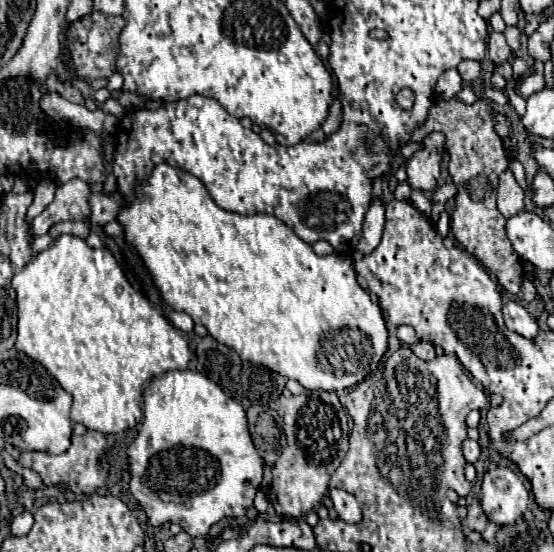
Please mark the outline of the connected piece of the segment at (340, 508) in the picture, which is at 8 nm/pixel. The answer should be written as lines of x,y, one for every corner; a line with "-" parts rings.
333,488
329,490
329,496
333,500
333,506
339,514
339,518
347,524
357,524
363,520
363,512
361,512
361,504
357,502
357,498
345,490

